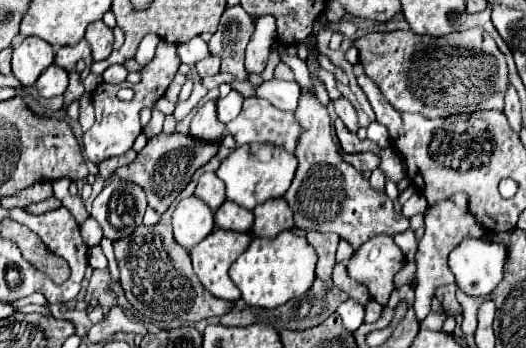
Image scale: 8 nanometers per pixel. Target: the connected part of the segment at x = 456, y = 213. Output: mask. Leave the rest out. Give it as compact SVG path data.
M440 200L440 202L428 206L424 212L424 220L426 220L426 232L424 232L424 238L418 242L418 254L416 254L418 288L416 288L416 296L414 296L414 312L416 312L416 320L420 326L430 312L430 298L434 296L436 288L442 284L455 283L454 274L446 264L446 256L464 240L464 236L482 238L486 234L486 228L482 228L482 224L478 220L474 220L474 216L470 214L468 208L458 208L450 200Z

